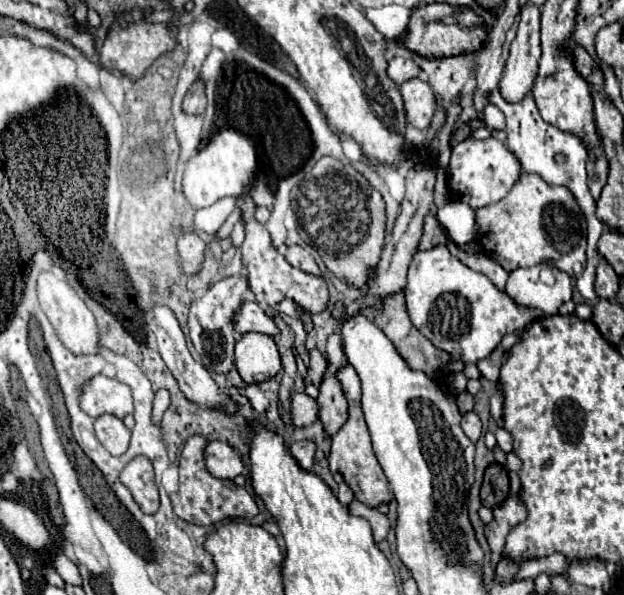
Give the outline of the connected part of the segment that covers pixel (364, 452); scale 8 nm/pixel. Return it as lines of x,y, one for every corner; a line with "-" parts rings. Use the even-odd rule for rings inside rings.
340,367
336,371
336,379
342,385
344,397
348,401
348,421
340,427
340,431
332,437
332,445
330,445
330,455
328,455
328,463
330,463
330,471
332,473
340,473
344,477
344,481
348,483
348,487
354,491
354,497
358,501
362,501
368,507
378,507
380,503
390,503
390,487
386,481
386,475
372,451
372,443
370,443
370,435
368,435
368,427
364,423
364,415
360,409
360,379
354,371
354,367

